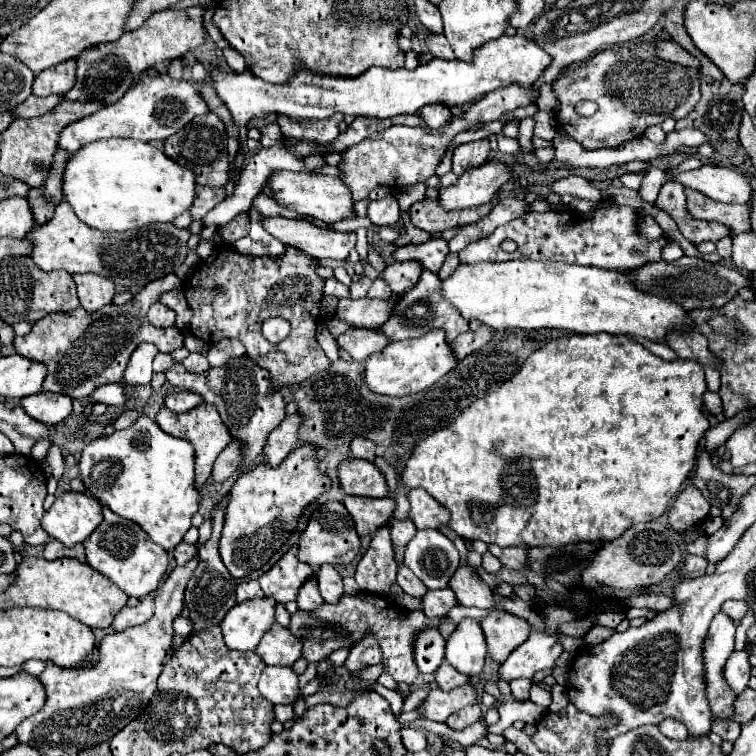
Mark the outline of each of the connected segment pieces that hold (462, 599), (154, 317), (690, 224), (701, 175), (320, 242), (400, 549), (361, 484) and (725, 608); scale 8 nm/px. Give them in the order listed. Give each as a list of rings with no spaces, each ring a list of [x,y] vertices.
[[[463,566],[449,580],[449,588],[455,592],[455,598],[461,606],[477,606],[477,608],[493,608],[495,602],[489,586],[475,574],[473,568]]]
[[[155,302],[155,304],[149,308],[147,318],[149,318],[149,322],[151,322],[155,328],[175,326],[175,312],[173,312],[171,308],[167,308],[165,304],[161,304],[161,302]]]
[[[685,208],[683,210],[677,210],[675,214],[671,214],[671,218],[677,222],[681,234],[693,242],[693,244],[701,244],[705,240],[711,240],[711,242],[717,242],[719,238],[727,236],[729,234],[729,228],[725,228],[723,224],[717,224],[717,222],[705,222],[705,220],[693,220]]]
[[[705,164],[697,170],[671,174],[671,178],[717,202],[727,202],[727,204],[747,202],[751,196],[751,186],[745,180],[745,176],[741,172],[723,166]]]
[[[271,216],[271,218],[263,218],[261,220],[263,228],[275,236],[277,240],[281,240],[287,246],[293,246],[301,252],[305,252],[307,256],[313,258],[331,258],[331,260],[345,260],[349,256],[349,250],[355,248],[355,232],[333,232],[333,230],[325,230],[319,228],[303,218],[283,218],[283,216]]]
[[[409,518],[391,522],[391,540],[393,540],[393,548],[395,548],[395,560],[399,564],[401,564],[401,556],[405,552],[405,546],[415,536],[415,532],[417,532],[417,528],[415,528],[413,520],[409,520]]]
[[[349,458],[337,468],[339,484],[345,494],[383,498],[387,496],[387,484],[383,474],[369,460]]]
[[[727,600],[723,606],[721,606],[721,612],[731,616],[733,620],[741,620],[743,614],[747,612],[747,606],[745,602],[739,602],[739,600]]]

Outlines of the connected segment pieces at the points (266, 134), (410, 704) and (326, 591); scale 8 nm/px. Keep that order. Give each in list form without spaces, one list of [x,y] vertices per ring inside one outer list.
[[[267,124],[265,128],[261,128],[263,136],[261,136],[261,148],[271,148],[273,144],[277,144],[281,140],[281,130],[277,124]]]
[[[414,689],[403,700],[402,712],[415,710],[417,706],[426,698],[427,692],[421,689]]]
[[[323,564],[317,572],[317,582],[319,582],[319,592],[325,602],[335,604],[343,596],[343,582],[339,572],[331,564]]]

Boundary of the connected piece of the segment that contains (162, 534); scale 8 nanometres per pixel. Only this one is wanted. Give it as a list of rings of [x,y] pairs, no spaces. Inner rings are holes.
[[[141,416],[129,428],[97,438],[83,448],[85,456],[79,462],[81,480],[89,496],[97,498],[111,512],[139,524],[147,536],[163,550],[173,550],[183,534],[191,528],[191,518],[199,506],[199,492],[193,486],[193,446],[187,440],[177,440],[157,428],[157,422]]]

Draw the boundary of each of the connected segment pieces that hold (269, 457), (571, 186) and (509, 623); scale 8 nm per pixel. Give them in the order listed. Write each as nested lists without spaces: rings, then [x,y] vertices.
[[[287,414],[277,428],[273,428],[263,446],[263,460],[267,466],[279,466],[281,460],[297,446],[299,414]]]
[[[581,176],[561,178],[561,180],[553,182],[553,184],[549,184],[549,188],[551,188],[553,192],[561,194],[561,196],[563,196],[563,194],[573,194],[573,196],[577,196],[577,198],[591,200],[591,202],[595,202],[595,204],[601,202],[601,192],[595,190],[595,188],[591,188],[589,182],[587,182],[585,178],[581,178]]]
[[[491,610],[481,620],[481,628],[487,640],[487,654],[499,664],[529,638],[531,630],[527,620],[501,610]]]

